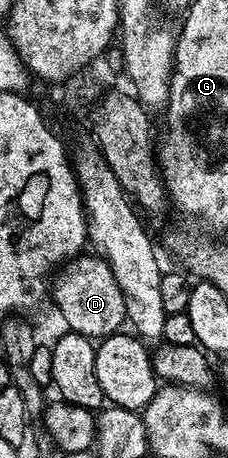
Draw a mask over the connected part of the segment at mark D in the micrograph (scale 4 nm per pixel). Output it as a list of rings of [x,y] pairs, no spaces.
[[[77,257],[63,269],[55,279],[54,294],[56,290],[57,296],[64,298],[64,307],[61,308],[60,314],[68,325],[65,327],[71,333],[81,334],[93,340],[103,340],[108,335],[117,333],[125,325],[128,313],[124,293],[122,288],[118,288],[118,280],[114,280],[114,272],[103,258],[84,257]]]

